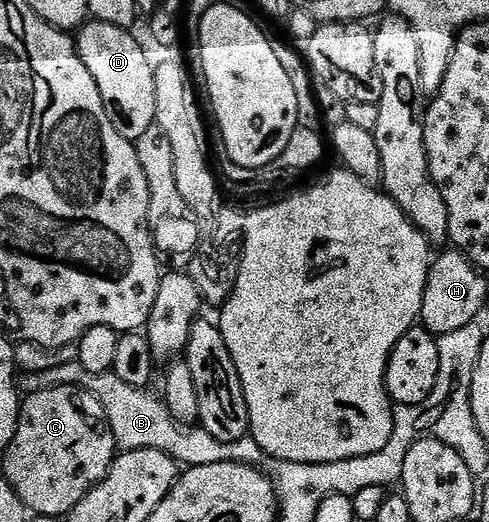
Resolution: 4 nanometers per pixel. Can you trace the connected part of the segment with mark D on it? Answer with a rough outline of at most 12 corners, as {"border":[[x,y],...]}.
{"border":[[128,29],[77,32],[117,134],[157,122],[153,60]]}

